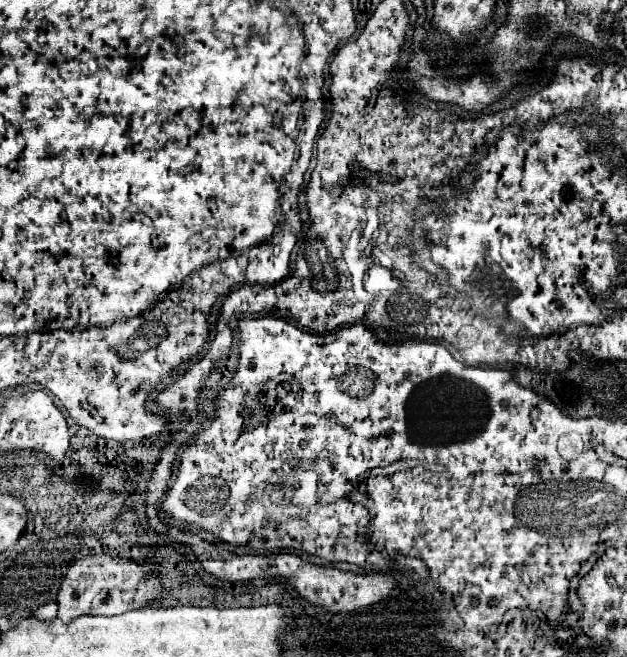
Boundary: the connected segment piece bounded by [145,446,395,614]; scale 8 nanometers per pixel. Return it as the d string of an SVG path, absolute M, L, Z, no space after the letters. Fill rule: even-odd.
M167 446L164 447L160 454L157 466L152 472L149 486L147 486L147 498L145 498L145 506L147 506L147 518L149 518L149 526L155 534L161 534L163 538L167 538L167 542L171 544L185 544L191 546L191 550L195 552L197 560L201 562L203 570L219 580L227 580L227 582L243 582L243 580L257 580L257 578L285 578L291 582L291 586L295 588L295 592L305 598L309 604L323 608L329 614L343 614L343 612L353 612L359 610L363 606L375 604L379 602L383 596L387 596L393 590L395 580L391 576L383 576L383 574L371 574L371 576L357 576L353 572L341 572L337 568L329 568L329 566L317 566L317 564L309 564L305 562L301 556L295 554L253 554L253 556L237 556L231 554L215 544L203 542L199 538L193 536L189 531L181 532L179 528L167 528L165 522L159 518L159 510L157 504L151 504L151 500L161 500L167 488L167 482L171 478L172 465L175 461L174 451L168 454Z

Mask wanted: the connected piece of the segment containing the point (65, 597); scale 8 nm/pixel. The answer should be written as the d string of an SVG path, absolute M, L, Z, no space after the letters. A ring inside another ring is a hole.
M107 554L87 556L77 560L73 566L69 566L69 572L61 584L57 596L59 606L57 616L63 622L71 622L81 614L115 616L133 608L141 608L147 602L153 602L155 598L159 598L161 584L159 584L159 576L151 568L153 566L149 562L137 564L123 558L111 558Z

